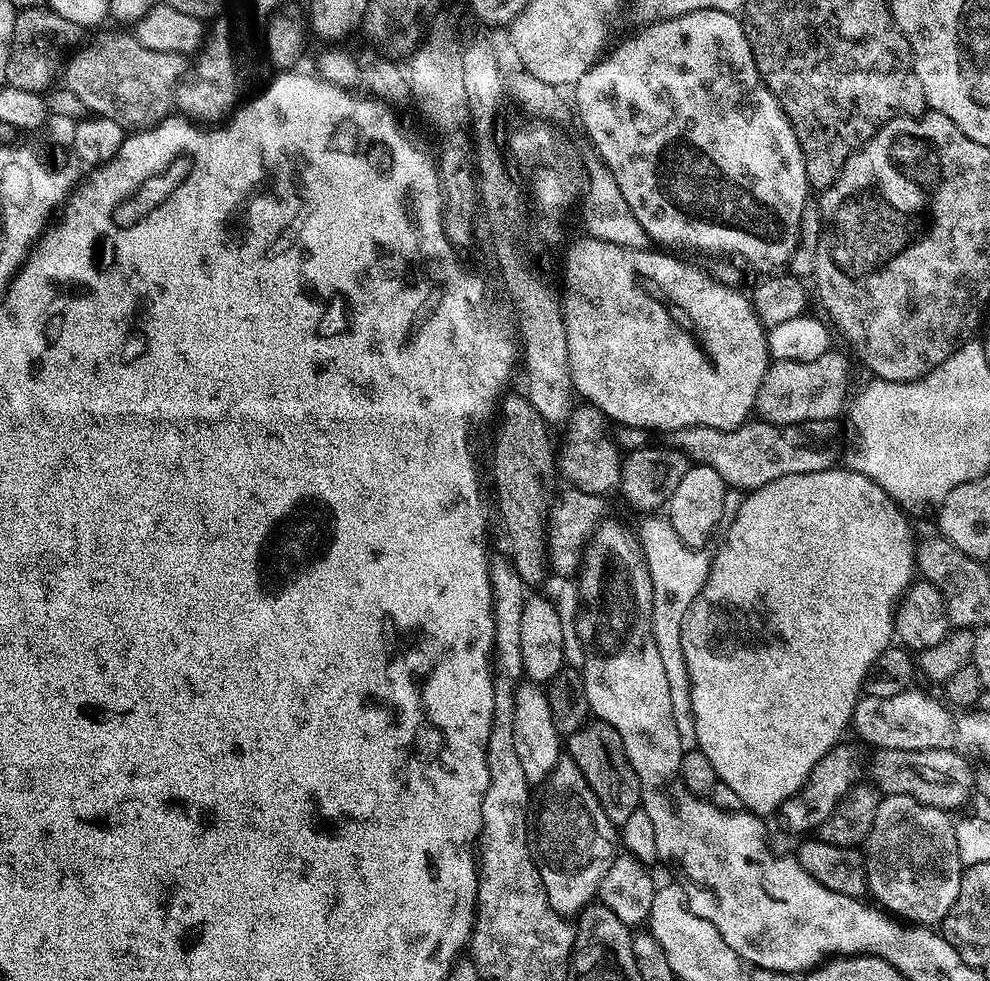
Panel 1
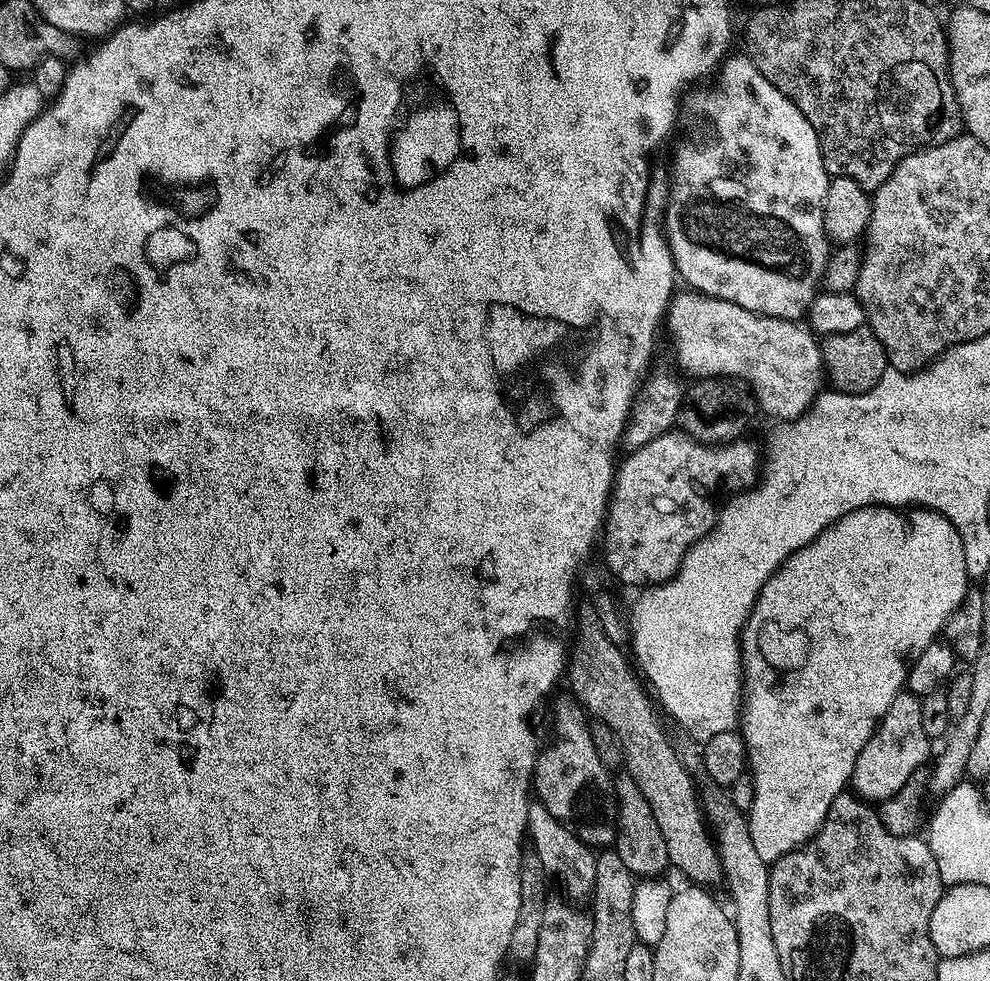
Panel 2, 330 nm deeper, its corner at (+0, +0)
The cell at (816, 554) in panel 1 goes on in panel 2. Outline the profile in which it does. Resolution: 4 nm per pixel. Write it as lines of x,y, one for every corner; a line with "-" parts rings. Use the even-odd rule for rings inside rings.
869,506
846,514
840,520
834,521
828,528
824,528
822,534
818,534
818,538
814,538
809,544
802,546
802,550
792,553
790,558
786,558
786,562
762,588
759,598
756,600
756,605
752,608
752,613
748,616
748,621
744,624
744,630
741,633
741,655
744,661
744,695
742,697
742,728
744,724
744,730
742,729
742,739
748,751
747,767
752,773
752,780
755,782
754,802
752,803
752,809
746,815
750,838
754,838
754,850
758,850
758,858
762,858
764,864
769,866
775,864
783,856
790,854
794,849
806,843
823,826
826,814
830,810
830,802
834,802
834,798
838,798
838,794
849,787
854,762
858,762
858,754
862,754
862,746
866,746
868,739
876,733
877,724
886,714
886,710
890,710
890,702
894,702
896,695
905,687
909,663
916,659
916,656
928,643
941,635
942,629
947,624
948,619
951,618
953,610
963,602
964,596
970,591
970,584
968,583
970,583
970,577
966,570
966,554
962,546
962,538
958,534
958,530
943,514
931,510
893,510
887,506

